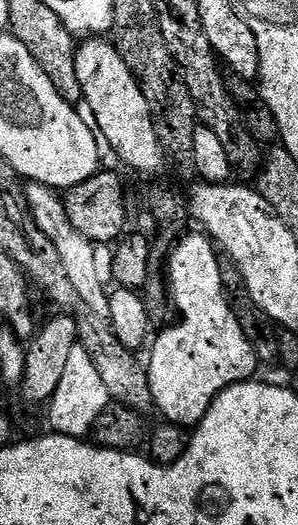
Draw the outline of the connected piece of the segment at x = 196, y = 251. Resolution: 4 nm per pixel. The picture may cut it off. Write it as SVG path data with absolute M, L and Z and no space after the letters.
M188 232L176 240L170 250L171 258L165 268L165 281L169 286L169 301L179 312L179 325L171 325L150 346L151 362L146 362L147 378L151 394L155 400L155 409L163 412L172 425L184 427L198 426L204 415L209 411L220 393L230 385L240 385L243 381L252 380L256 376L255 368L261 365L256 357L249 339L245 339L245 331L241 331L241 323L235 318L231 302L221 279L221 260L216 246L202 232Z

